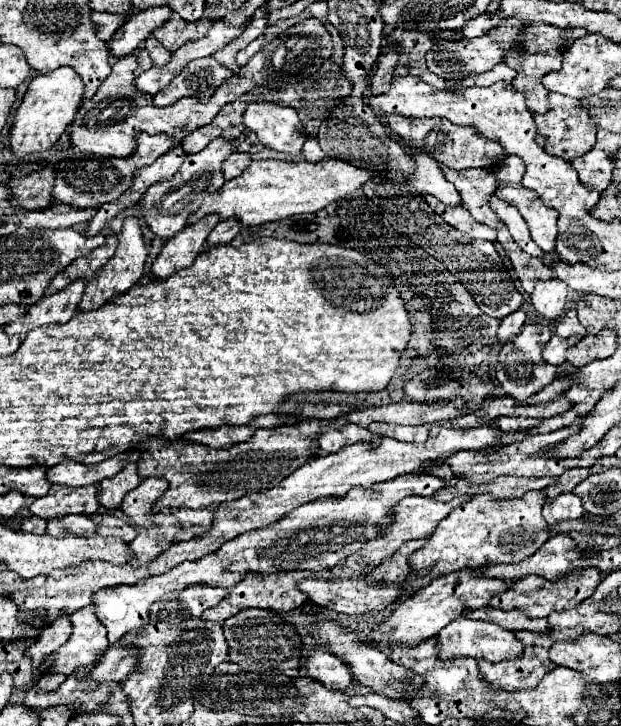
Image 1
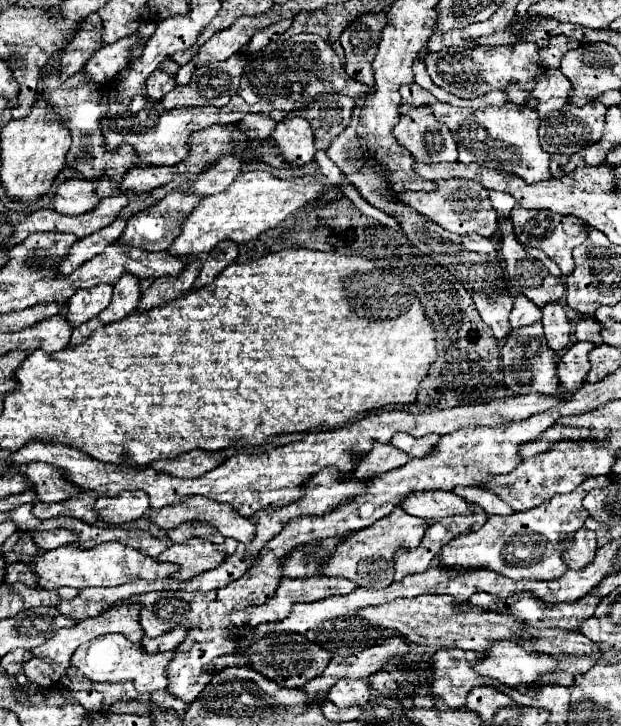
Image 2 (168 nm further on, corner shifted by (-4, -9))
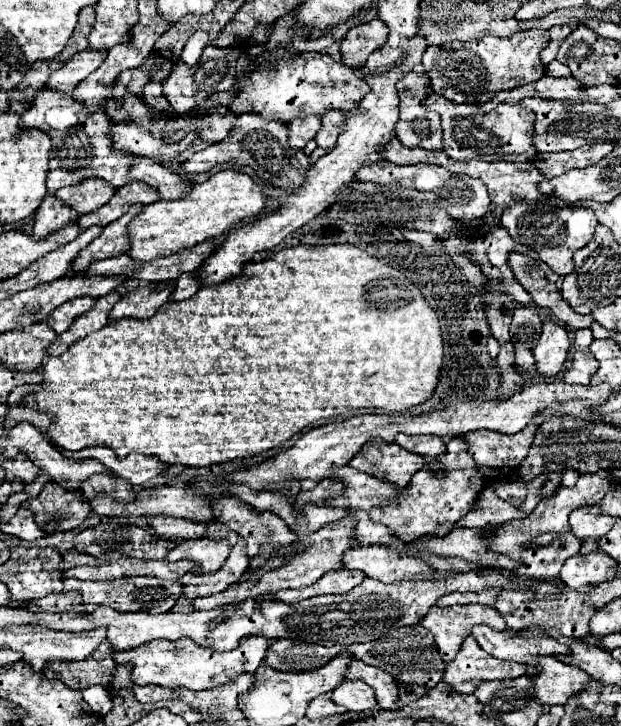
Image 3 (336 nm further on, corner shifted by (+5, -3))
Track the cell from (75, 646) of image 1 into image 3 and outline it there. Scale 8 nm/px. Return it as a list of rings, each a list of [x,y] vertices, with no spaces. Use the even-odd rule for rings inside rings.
[[[183,637],[177,641],[169,639],[155,639],[149,641],[141,647],[127,649],[127,651],[117,651],[113,649],[113,661],[117,665],[131,665],[131,681],[135,685],[149,685],[157,683],[169,689],[175,687],[187,687],[187,689],[211,689],[217,685],[223,685],[227,679],[233,679],[239,671],[255,671],[267,651],[267,639],[263,637],[251,637],[251,639],[241,639],[239,645],[233,651],[227,653],[215,653],[209,649],[199,647],[191,639]]]

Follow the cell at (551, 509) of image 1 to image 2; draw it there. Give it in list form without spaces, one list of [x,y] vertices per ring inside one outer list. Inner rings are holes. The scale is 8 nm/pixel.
[[[580,529],[574,539],[568,543],[568,549],[564,551],[564,561],[570,569],[584,569],[588,563],[594,561],[596,557],[596,551],[598,551],[598,545],[596,545],[596,535],[594,531],[588,531],[588,529]]]

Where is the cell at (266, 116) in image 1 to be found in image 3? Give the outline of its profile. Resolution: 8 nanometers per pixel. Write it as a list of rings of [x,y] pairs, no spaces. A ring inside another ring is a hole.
[[[307,115],[305,119],[295,117],[293,121],[289,121],[287,129],[289,129],[291,149],[303,149],[307,145],[307,141],[315,137],[319,127],[321,127],[321,117],[319,115]]]

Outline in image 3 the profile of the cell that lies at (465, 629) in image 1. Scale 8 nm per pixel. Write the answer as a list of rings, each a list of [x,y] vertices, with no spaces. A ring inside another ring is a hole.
[[[539,655],[537,665],[529,667],[535,701],[539,705],[563,705],[575,691],[579,691],[589,675],[579,667],[561,663],[557,657]]]

